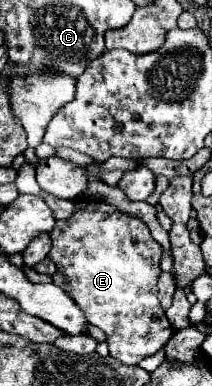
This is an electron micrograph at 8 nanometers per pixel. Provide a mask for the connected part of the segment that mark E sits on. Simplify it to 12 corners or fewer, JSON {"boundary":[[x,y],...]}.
{"boundary":[[74,200],[52,282],[138,364],[174,334],[142,220]]}

